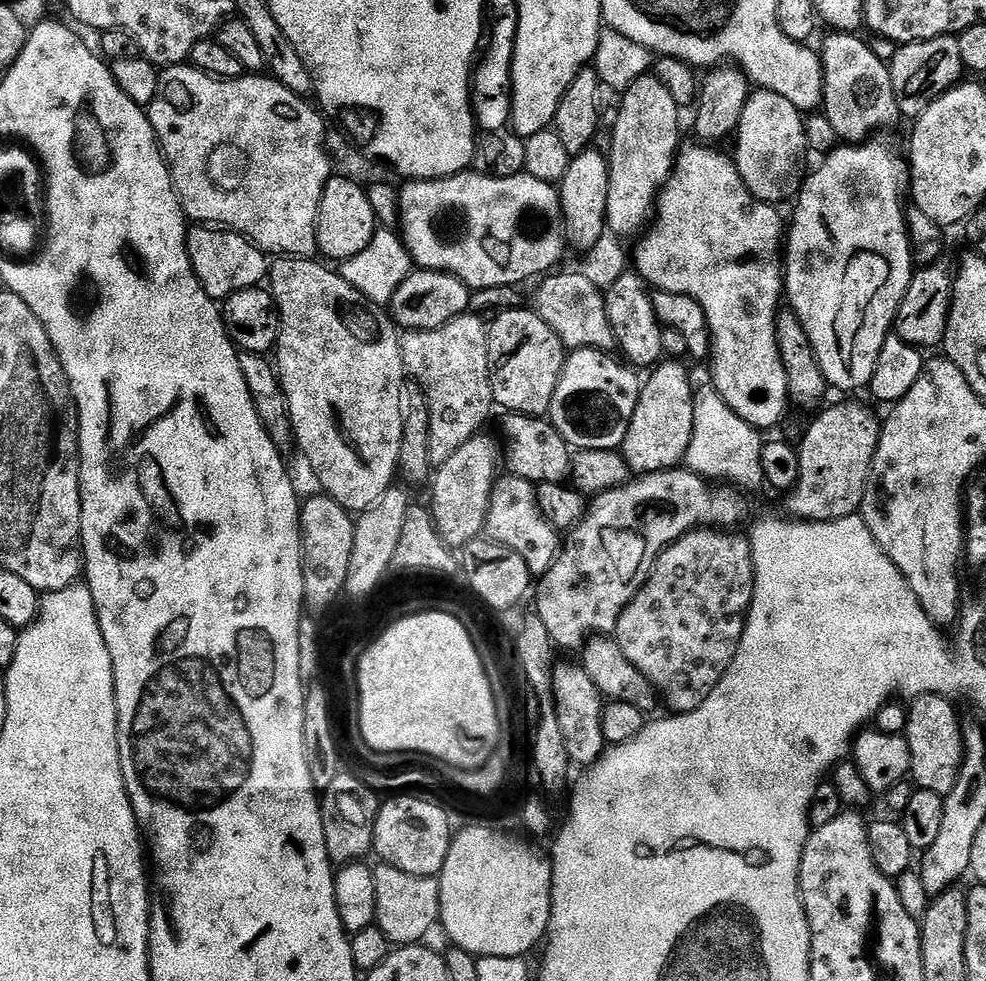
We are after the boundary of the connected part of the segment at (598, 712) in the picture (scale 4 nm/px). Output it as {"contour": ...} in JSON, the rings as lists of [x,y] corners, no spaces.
{"contour":[[[557,663],[552,679],[552,689],[556,699],[558,726],[562,729],[562,742],[566,742],[566,754],[573,765],[591,766],[600,761],[606,751],[606,741],[602,732],[602,714],[606,707],[604,695],[590,682],[590,674],[579,663]]]}

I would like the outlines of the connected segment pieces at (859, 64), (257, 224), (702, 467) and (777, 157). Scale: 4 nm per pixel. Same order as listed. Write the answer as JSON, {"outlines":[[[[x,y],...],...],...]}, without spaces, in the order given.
{"outlines":[[[[833,31],[832,36],[824,40],[824,48],[820,52],[820,62],[824,66],[824,99],[822,112],[828,116],[830,125],[834,126],[837,137],[844,142],[863,142],[879,128],[888,128],[895,120],[901,119],[900,107],[894,94],[892,73],[889,65],[884,64],[859,40],[859,35]]],[[[188,62],[163,69],[160,72],[160,89],[156,100],[147,109],[146,115],[152,121],[156,139],[160,141],[164,158],[172,173],[172,185],[176,187],[176,195],[180,197],[180,206],[184,210],[185,217],[200,226],[219,226],[239,232],[240,235],[249,237],[252,243],[257,244],[266,254],[276,258],[315,257],[318,252],[316,219],[320,213],[320,199],[324,193],[324,187],[328,185],[333,175],[334,168],[330,163],[330,153],[325,145],[325,117],[315,107],[312,109],[308,102],[305,97],[282,86],[279,80],[268,74],[245,74],[237,76],[234,80],[222,80],[215,76],[207,76],[205,72],[198,71]]],[[[705,386],[699,389],[696,397],[696,405],[694,406],[694,434],[690,438],[690,446],[684,455],[684,464],[689,472],[697,472],[698,475],[707,478],[712,482],[731,482],[733,485],[739,486],[741,489],[748,490],[755,476],[761,475],[760,459],[764,453],[764,444],[760,440],[761,433],[753,428],[751,424],[747,424],[742,418],[738,418],[738,414],[734,414],[734,410],[730,410],[730,406],[726,406],[726,402],[715,388]]],[[[756,90],[749,95],[746,110],[742,110],[740,127],[734,133],[734,141],[736,140],[734,159],[736,169],[740,171],[740,177],[746,182],[750,194],[773,206],[779,205],[779,200],[784,200],[791,194],[792,183],[796,180],[796,167],[799,166],[804,154],[806,155],[804,130],[805,117],[800,109],[794,106],[794,102],[782,98],[782,94]]]]}

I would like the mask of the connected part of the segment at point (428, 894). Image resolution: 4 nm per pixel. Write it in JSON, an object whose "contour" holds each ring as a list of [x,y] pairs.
{"contour":[[[381,863],[374,871],[376,924],[386,934],[389,945],[416,946],[440,918],[440,881],[434,876],[406,874],[394,866]]]}

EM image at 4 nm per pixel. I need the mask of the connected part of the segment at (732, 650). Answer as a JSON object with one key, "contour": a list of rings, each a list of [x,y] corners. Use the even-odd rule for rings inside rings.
{"contour":[[[702,527],[668,545],[667,550],[656,557],[656,564],[647,582],[640,587],[640,593],[624,607],[618,618],[614,639],[622,654],[626,654],[634,667],[652,683],[673,713],[692,712],[702,706],[736,657],[756,581],[749,537],[736,535],[740,534]]]}

